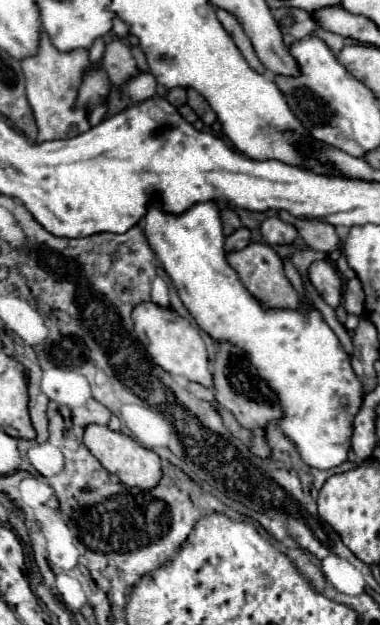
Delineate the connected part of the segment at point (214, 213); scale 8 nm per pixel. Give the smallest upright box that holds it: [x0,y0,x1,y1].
[144,197,362,469]

